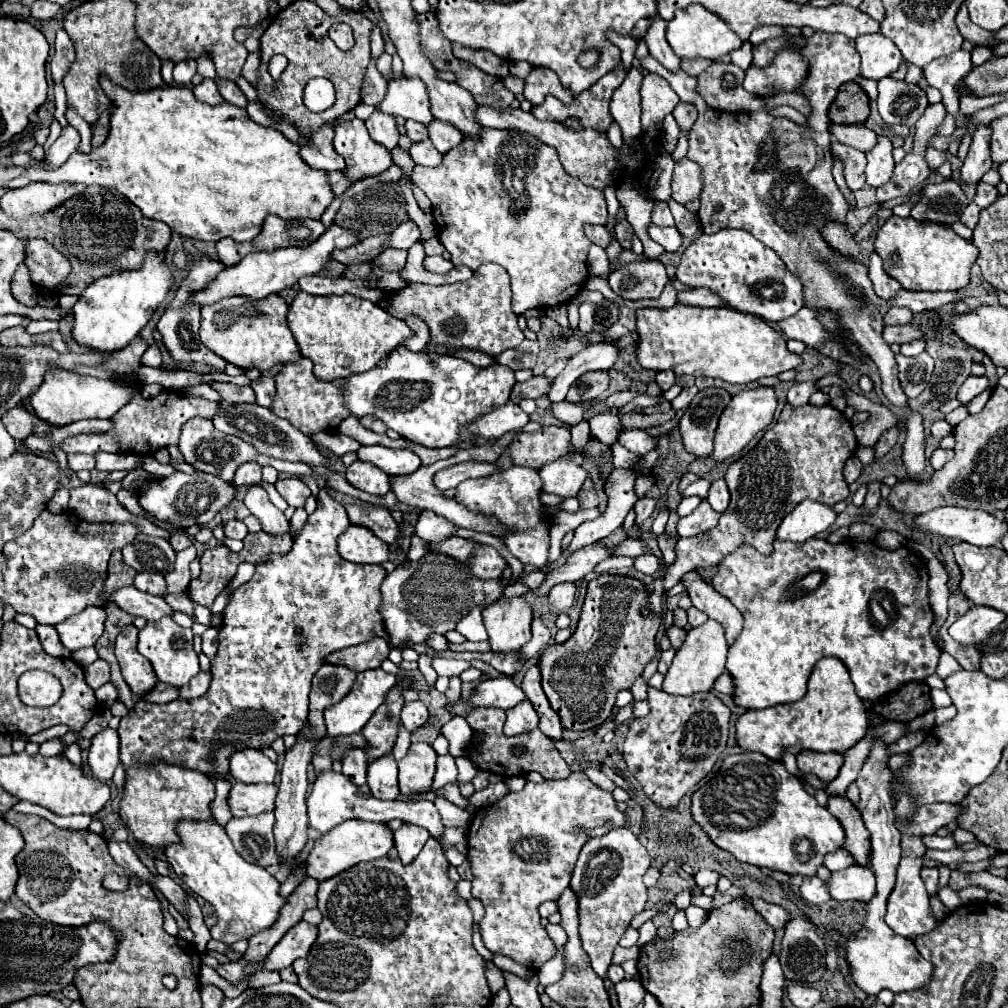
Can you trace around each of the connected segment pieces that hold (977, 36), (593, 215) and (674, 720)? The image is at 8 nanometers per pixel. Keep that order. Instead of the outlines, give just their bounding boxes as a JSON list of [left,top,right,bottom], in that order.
[[956,5,996,45],[412,129,608,315],[624,693,730,809]]

